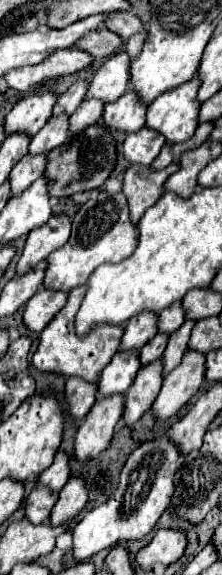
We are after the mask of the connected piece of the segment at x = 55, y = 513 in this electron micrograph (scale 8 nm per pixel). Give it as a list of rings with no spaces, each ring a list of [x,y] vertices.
[[[68,479],[68,483],[64,485],[64,489],[58,495],[58,501],[50,513],[50,525],[52,527],[60,527],[66,525],[68,521],[72,521],[82,507],[88,501],[88,491],[84,487],[84,479]]]

